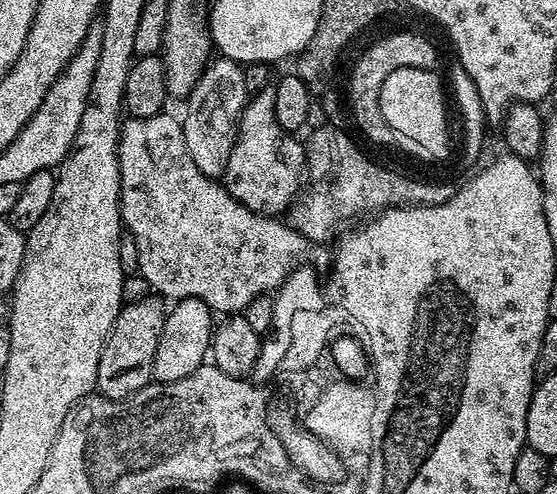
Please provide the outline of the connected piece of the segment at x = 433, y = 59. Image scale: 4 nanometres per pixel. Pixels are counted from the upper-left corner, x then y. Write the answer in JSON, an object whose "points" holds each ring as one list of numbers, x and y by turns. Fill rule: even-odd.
{"points":[[394,32,374,41,355,62,348,80,348,104,357,128,374,144,394,146,412,156,426,156,425,149,415,139,395,132,382,113,380,96,382,84,398,68,422,68,424,71,438,72,440,56,435,46,416,32]]}

